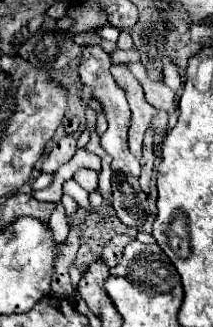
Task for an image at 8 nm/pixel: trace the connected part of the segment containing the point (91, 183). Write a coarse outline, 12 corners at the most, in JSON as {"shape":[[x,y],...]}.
{"shape":[[78,169],[74,179],[88,191],[98,189],[98,171]]}

